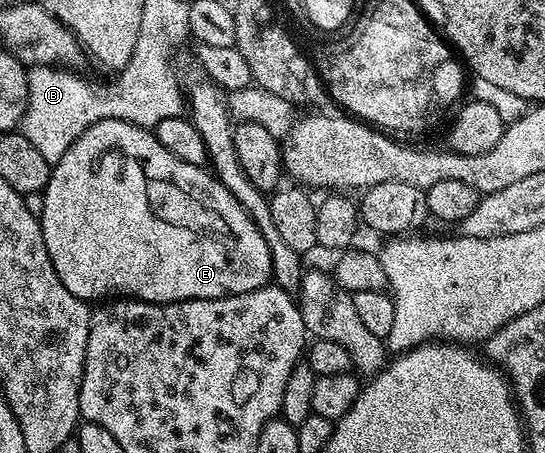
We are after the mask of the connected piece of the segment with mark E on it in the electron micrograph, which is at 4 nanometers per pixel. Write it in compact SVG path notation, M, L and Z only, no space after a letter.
M103 120L81 132L71 143L69 150L65 150L65 154L53 165L49 182L41 193L41 223L45 250L49 250L53 270L57 270L57 278L65 282L65 290L88 302L103 302L108 298L130 298L143 300L146 304L172 304L178 300L216 300L226 296L240 296L258 288L268 287L272 279L270 250L261 230L255 225L254 218L206 167L181 162L181 158L173 155L170 147L164 141L162 144L155 134L154 131L141 128L129 121Z

